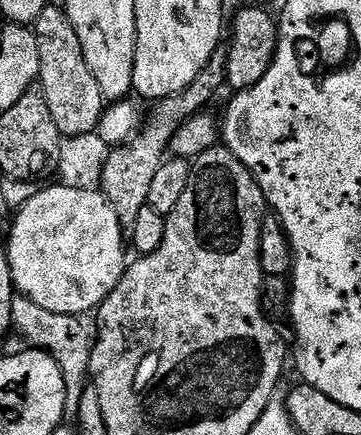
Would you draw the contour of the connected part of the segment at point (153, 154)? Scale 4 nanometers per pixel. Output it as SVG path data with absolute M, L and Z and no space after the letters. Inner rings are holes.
M218 50L216 54L199 70L199 78L191 82L179 94L171 94L167 98L156 101L152 105L153 113L148 113L147 123L138 131L132 140L126 140L124 144L114 147L109 153L106 165L103 166L103 174L100 191L109 200L109 204L115 210L122 229L131 230L135 226L135 217L139 210L147 206L147 194L151 190L151 181L159 171L159 166L167 159L167 149L171 138L175 138L175 130L185 120L196 116L198 112L208 109L213 95L227 84L227 55Z

